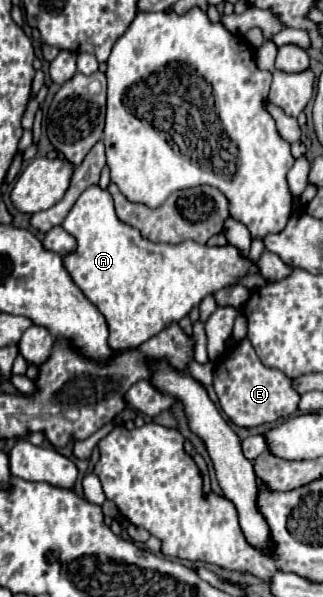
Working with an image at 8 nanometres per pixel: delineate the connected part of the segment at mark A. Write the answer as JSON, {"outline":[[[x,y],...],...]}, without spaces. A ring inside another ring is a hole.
{"outline":[[[89,186],[73,204],[71,212],[61,224],[75,240],[77,240],[77,252],[63,258],[63,264],[67,272],[71,274],[73,282],[79,286],[79,290],[93,302],[99,312],[103,312],[107,326],[111,328],[111,348],[139,348],[149,338],[157,336],[163,328],[167,328],[171,322],[179,322],[183,316],[191,312],[191,308],[199,306],[199,302],[215,294],[221,288],[233,286],[247,274],[259,272],[255,264],[251,264],[247,258],[239,254],[239,250],[231,244],[223,248],[213,246],[201,246],[201,244],[153,244],[149,240],[143,240],[139,236],[139,230],[131,228],[129,224],[123,224],[113,208],[111,194],[99,186]]]}

